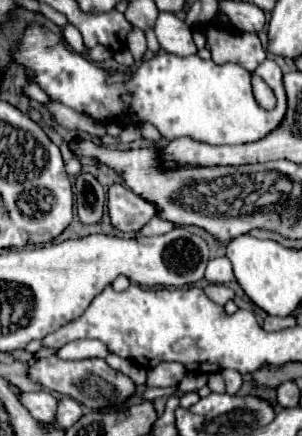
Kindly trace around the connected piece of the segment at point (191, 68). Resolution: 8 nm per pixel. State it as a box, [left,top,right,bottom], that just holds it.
[16,26,286,144]

